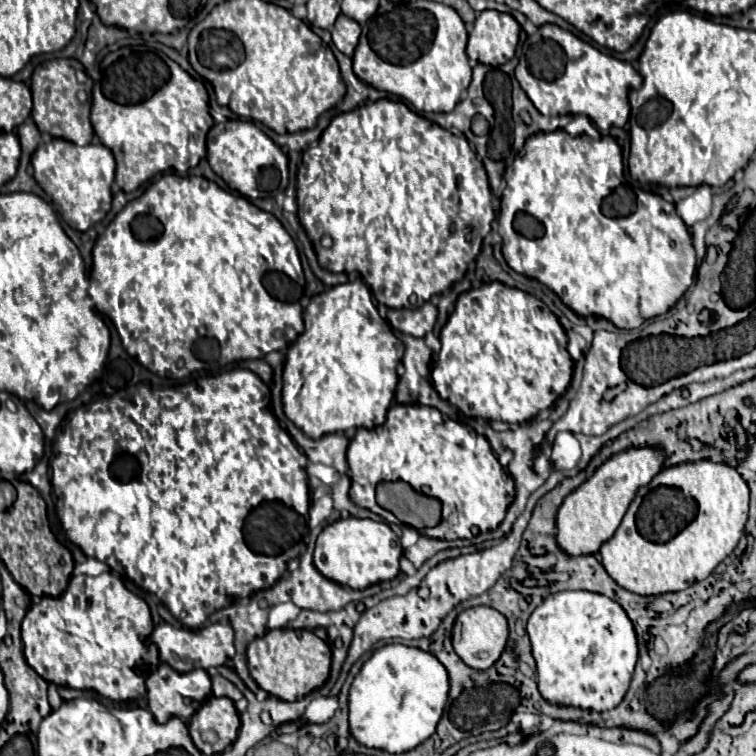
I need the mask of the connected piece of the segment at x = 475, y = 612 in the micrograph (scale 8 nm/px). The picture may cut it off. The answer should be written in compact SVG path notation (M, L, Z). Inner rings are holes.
M474 606L474 608L468 608L466 612L462 612L458 616L458 622L460 622L460 640L454 640L454 650L456 654L474 670L488 670L502 654L504 646L506 646L506 640L508 640L508 622L506 618L494 610L494 608L488 608L488 606Z

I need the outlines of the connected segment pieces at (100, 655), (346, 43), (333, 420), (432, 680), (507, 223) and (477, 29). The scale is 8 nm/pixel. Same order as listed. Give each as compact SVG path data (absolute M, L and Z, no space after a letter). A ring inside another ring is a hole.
M102 572L98 576L86 576L86 574L74 574L70 578L70 584L68 588L62 592L62 596L58 598L40 598L38 604L32 604L30 610L26 612L24 616L24 622L22 622L22 644L24 644L24 656L28 660L28 664L38 672L38 676L42 676L46 682L52 682L52 684L58 684L58 686L70 686L70 688L76 688L76 690L96 690L98 694L102 694L104 698L110 698L114 702L120 702L120 700L134 700L138 696L144 696L146 694L146 678L158 668L160 664L160 656L158 656L158 648L154 646L154 642L150 642L150 634L152 634L152 618L150 618L150 608L148 604L138 598L136 594L132 594L120 580L118 574L112 574L112 572Z
M340 14L338 22L332 28L332 42L336 44L336 48L342 54L346 54L346 56L352 58L354 48L358 44L358 38L360 38L360 26L358 26L358 22L354 22L352 18L346 18L344 14Z
M356 280L324 290L310 300L304 312L304 324L304 334L290 345L286 356L282 388L284 414L308 438L320 438L348 428L380 426L396 392L396 368L404 354L404 344L392 334L388 320L378 314L370 288Z
M386 644L362 666L350 686L350 734L368 748L402 754L428 740L448 700L446 668L432 654L402 644Z
M564 130L538 132L526 140L522 152L506 168L504 178L506 188L500 198L498 217L504 260L512 270L536 278L554 290L578 316L604 316L618 328L638 328L644 320L666 314L695 282L697 258L686 224L678 218L674 204L664 202L659 195L640 189L635 195L628 185L618 186L618 182L624 182L624 163L614 138L572 138ZM518 212L532 214L542 222L544 236L526 240L514 232L512 222Z
M484 10L478 14L468 36L466 54L474 62L482 62L486 66L502 66L514 56L518 34L520 26L510 14Z

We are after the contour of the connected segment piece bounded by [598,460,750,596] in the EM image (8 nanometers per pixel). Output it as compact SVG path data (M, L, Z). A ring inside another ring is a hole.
M710 460L680 464L672 470L672 488L680 488L680 498L686 498L690 504L682 508L684 516L680 516L680 522L684 526L674 538L668 542L650 542L636 530L636 512L644 494L648 492L642 488L624 514L614 536L600 546L598 554L602 566L610 578L628 592L658 596L686 590L690 584L708 578L710 572L736 548L742 536L748 518L750 490L736 468Z

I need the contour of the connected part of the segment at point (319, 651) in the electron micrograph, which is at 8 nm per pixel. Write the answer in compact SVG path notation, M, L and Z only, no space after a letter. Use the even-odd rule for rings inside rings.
M268 630L262 638L254 638L248 646L248 666L256 684L272 696L294 702L320 688L330 674L332 650L310 630Z

